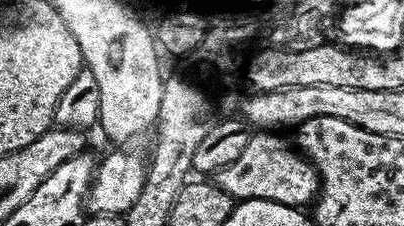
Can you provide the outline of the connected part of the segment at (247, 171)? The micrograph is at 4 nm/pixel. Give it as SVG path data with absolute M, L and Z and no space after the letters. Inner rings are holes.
M275 130L256 131L249 138L249 143L245 145L245 151L234 162L229 162L229 166L225 166L220 172L214 173L213 183L230 194L232 201L235 202L241 200L268 200L297 209L310 205L315 197L319 195L319 175L315 173L311 161L303 155L302 151L288 137L287 141L283 136L286 135Z

